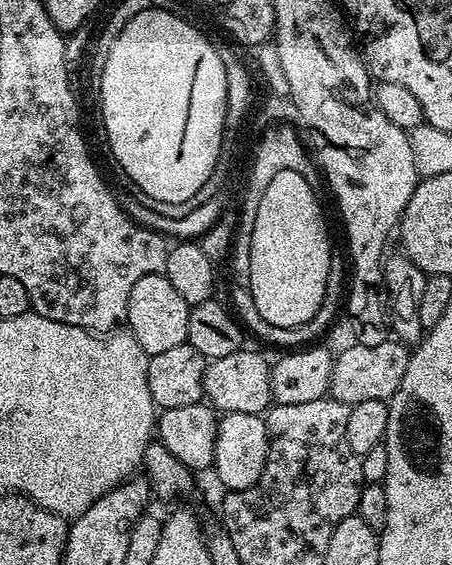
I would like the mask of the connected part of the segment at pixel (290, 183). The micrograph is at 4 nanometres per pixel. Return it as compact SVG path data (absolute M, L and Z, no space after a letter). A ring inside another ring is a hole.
M279 171L270 179L266 191L262 191L262 199L258 199L258 211L248 234L250 271L246 288L254 299L254 307L258 307L258 315L262 315L268 325L298 327L314 319L322 307L333 246L328 245L328 229L324 226L324 213L316 196L317 190L312 189L297 171Z

